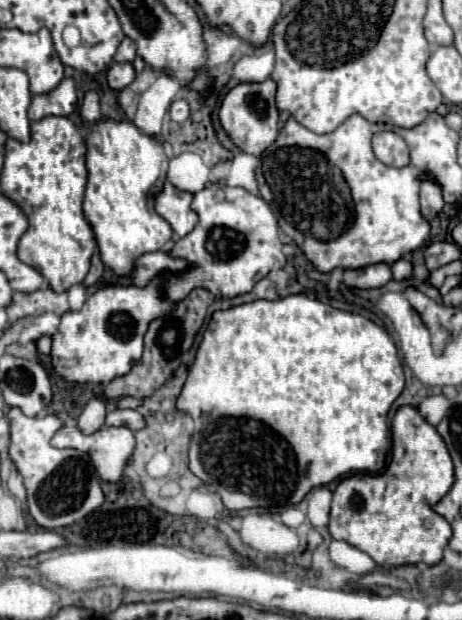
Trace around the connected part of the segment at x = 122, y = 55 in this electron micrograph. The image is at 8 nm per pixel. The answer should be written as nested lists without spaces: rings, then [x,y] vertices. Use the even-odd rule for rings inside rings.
[[[123,38],[121,46],[117,48],[115,62],[133,62],[133,58],[135,58],[135,44],[129,38]]]

